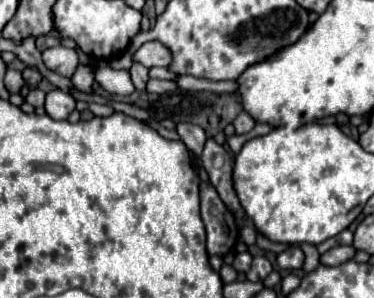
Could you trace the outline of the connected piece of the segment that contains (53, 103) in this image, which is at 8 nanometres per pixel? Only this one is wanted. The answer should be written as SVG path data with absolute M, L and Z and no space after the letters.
M52 89L48 95L46 95L46 113L56 119L56 121L62 121L62 119L68 119L68 115L76 109L76 101L62 89Z

